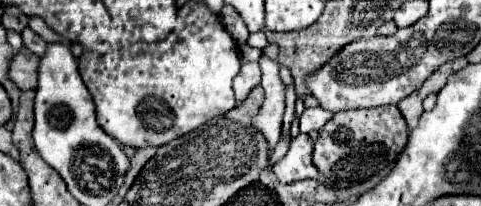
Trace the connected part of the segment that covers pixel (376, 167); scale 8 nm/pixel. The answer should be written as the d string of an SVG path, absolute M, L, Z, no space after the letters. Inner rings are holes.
M397 106L337 112L319 130L319 138L313 146L313 164L329 188L351 188L369 180L373 174L381 172L389 162L393 162L405 148L407 136L407 124Z

